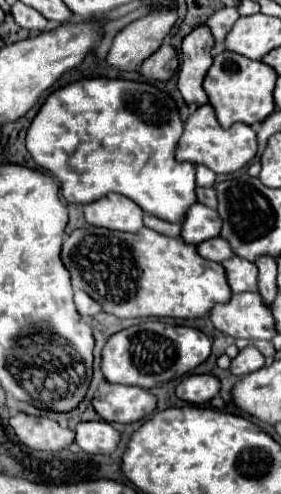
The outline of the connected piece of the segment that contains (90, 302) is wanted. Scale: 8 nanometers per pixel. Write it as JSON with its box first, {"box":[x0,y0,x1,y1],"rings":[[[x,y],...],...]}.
{"box":[75,290,101,316],"rings":[[[83,290],[75,292],[75,304],[77,304],[77,310],[81,316],[95,316],[101,312],[101,306]]]}

